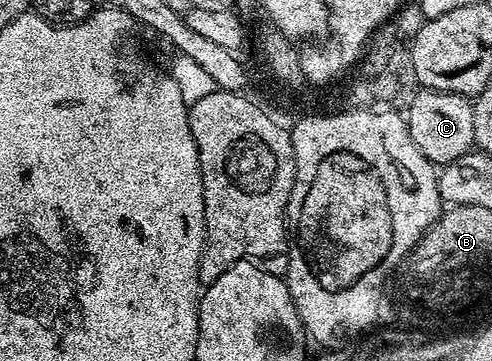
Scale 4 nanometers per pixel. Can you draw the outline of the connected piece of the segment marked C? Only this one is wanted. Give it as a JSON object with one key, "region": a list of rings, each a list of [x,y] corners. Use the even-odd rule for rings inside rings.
{"region":[[[422,88],[410,102],[404,117],[410,126],[416,148],[420,148],[420,152],[424,152],[426,159],[433,162],[435,167],[441,168],[475,149],[472,132],[473,111],[474,107],[467,95]]]}

